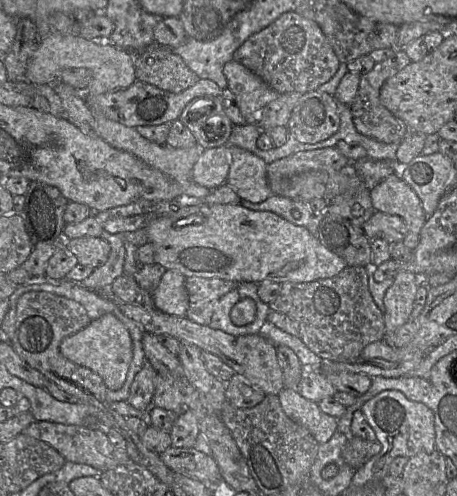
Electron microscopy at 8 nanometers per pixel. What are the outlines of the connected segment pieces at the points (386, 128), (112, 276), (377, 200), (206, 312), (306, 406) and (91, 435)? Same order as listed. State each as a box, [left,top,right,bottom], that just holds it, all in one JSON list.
[[351,49,411,144],[81,232,125,291],[370,172,428,250],[185,277,239,326],[278,387,338,444],[22,421,133,472]]

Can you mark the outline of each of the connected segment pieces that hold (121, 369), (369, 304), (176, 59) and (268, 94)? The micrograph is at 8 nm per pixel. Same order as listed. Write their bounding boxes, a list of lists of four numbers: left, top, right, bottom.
[[60,313,135,390],[270,267,385,362],[135,44,199,93],[223,59,281,125]]

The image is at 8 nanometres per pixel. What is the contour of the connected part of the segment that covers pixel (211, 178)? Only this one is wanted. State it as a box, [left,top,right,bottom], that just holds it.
[192,145,231,189]

